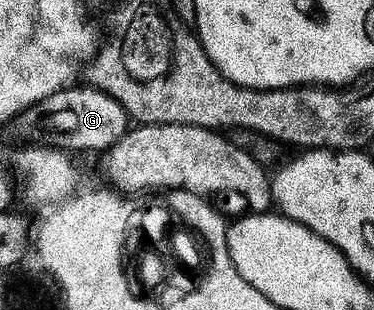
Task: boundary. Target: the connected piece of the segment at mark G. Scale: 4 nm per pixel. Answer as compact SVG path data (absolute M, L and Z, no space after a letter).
M90 85L75 86L64 90L65 109L55 112L53 118L49 117L43 123L45 132L53 132L52 146L68 153L76 153L75 151L101 153L110 150L111 146L130 128L130 116L115 98L109 97L104 91Z

